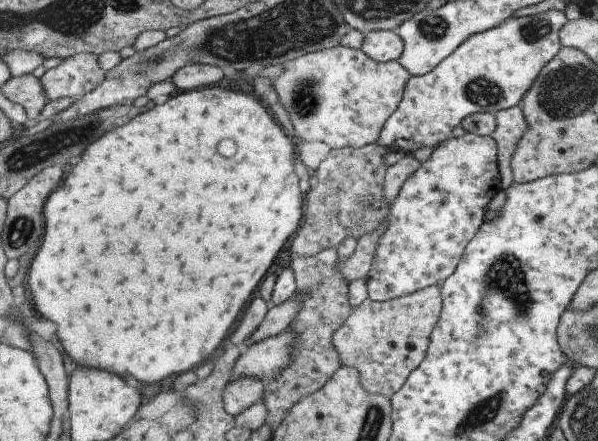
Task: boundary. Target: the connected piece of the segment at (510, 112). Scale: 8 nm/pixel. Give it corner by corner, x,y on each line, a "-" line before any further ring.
512,107
497,111
497,125
493,137
498,143
498,156
500,157
500,174
502,184
507,189
514,182
512,161
519,142
528,128
528,121
521,107

